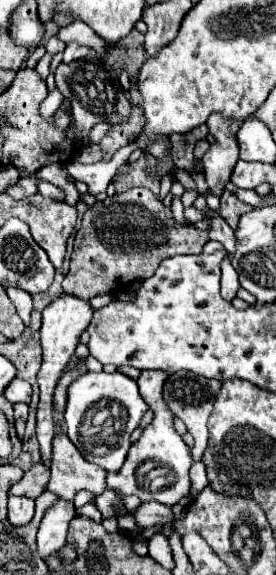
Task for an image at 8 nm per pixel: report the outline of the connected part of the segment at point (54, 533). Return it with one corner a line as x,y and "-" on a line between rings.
57,501
43,517
37,533
37,553
47,559
53,555
65,541
69,521
75,517
75,507
71,501

